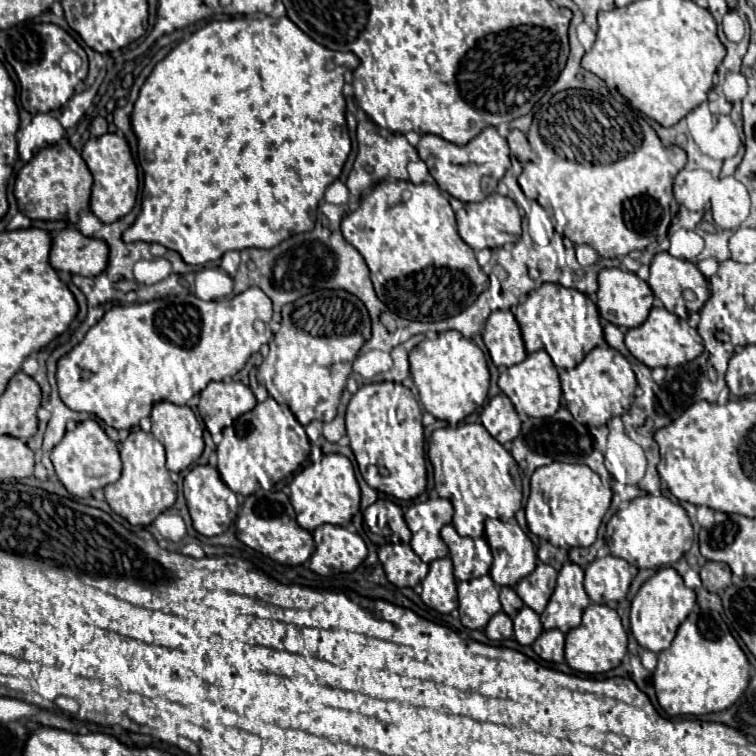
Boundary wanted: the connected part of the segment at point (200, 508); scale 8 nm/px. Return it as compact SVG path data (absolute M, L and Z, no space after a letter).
M211 465L193 467L183 479L183 493L185 493L187 507L193 519L193 527L205 537L221 535L223 531L229 529L229 525L237 517L237 495L221 481L219 471Z

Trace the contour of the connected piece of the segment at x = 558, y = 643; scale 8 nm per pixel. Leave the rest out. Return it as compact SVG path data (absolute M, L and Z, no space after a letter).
M543 631L531 647L543 661L559 663L563 661L563 643L565 635L561 631Z

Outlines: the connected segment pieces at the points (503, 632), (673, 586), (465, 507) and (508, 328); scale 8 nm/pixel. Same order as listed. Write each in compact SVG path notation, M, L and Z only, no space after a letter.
M499 611L499 613L495 613L495 615L489 619L489 623L487 623L487 627L485 627L485 635L487 635L489 639L493 639L493 641L511 639L511 637L513 637L513 621L509 619L507 613Z
M663 567L649 581L643 583L643 587L639 589L631 603L631 633L643 649L659 653L671 645L677 627L691 613L693 605L695 605L693 589L685 587L681 575L675 569Z
M461 422L455 427L448 426L445 429L433 431L431 441L428 442L427 458L435 471L435 491L439 493L439 497L449 499L455 507L453 527L457 529L459 535L471 537L471 539L482 537L487 517L499 517L503 521L509 521L521 509L519 467L515 459L505 451L505 447L499 441L495 441L481 423Z
M493 311L483 331L485 347L497 367L511 367L527 357L519 323L511 311Z

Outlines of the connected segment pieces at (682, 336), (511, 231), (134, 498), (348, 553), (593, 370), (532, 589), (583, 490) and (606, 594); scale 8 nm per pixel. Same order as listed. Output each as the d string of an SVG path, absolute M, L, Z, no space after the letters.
M653 307L647 321L639 327L633 327L625 333L625 345L631 351L631 355L647 365L649 369L655 367L677 367L683 365L703 353L703 341L697 333L697 329L689 327L685 319L679 319L677 315L669 313L663 307Z
M495 193L479 203L465 203L465 207L457 211L457 231L473 251L481 251L487 247L503 247L505 243L515 243L517 233L521 237L521 215L519 209L515 209L513 199Z
M133 431L121 443L119 453L123 461L123 471L115 483L103 487L105 501L131 525L151 525L159 513L167 511L175 503L175 485L165 467L165 449L151 433Z
M321 525L313 531L315 551L309 559L311 571L319 575L347 573L357 569L367 557L367 545L361 535L337 525Z
M595 347L579 365L575 365L573 369L563 369L559 377L569 413L579 423L593 427L601 427L609 419L625 415L633 403L633 391L637 387L637 379L629 361L611 347Z
M537 563L535 571L531 571L531 575L523 577L517 583L515 591L527 607L531 607L535 613L543 613L553 589L555 589L555 579L557 579L557 571L551 565Z
M555 461L539 467L531 477L531 495L524 507L529 531L555 547L589 547L597 539L597 529L611 505L611 495L611 487L587 465Z
M607 555L585 569L585 591L595 603L617 603L625 599L633 575L625 559Z

